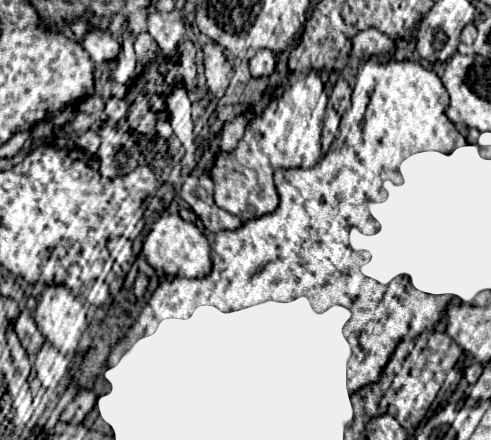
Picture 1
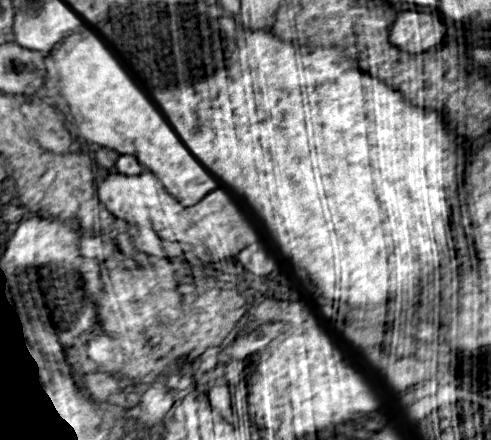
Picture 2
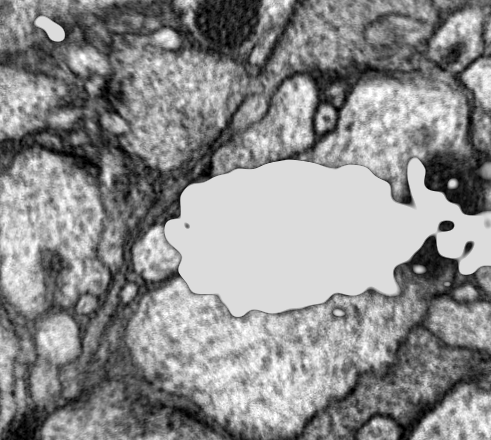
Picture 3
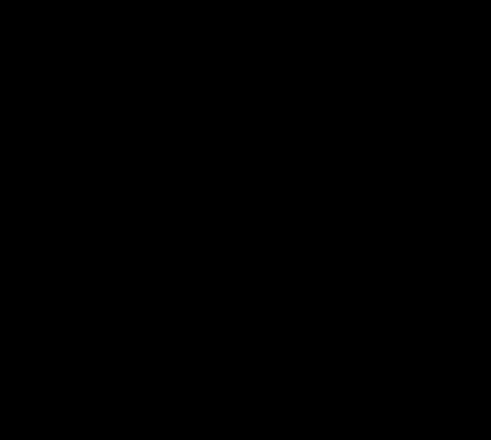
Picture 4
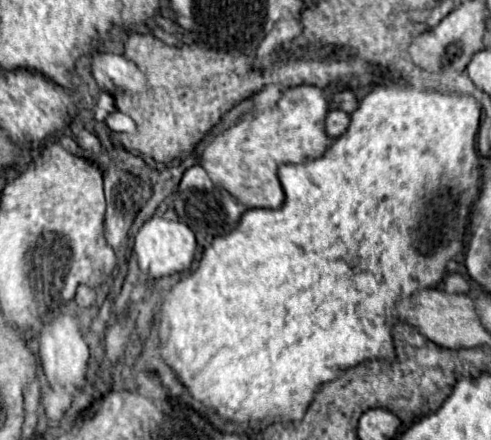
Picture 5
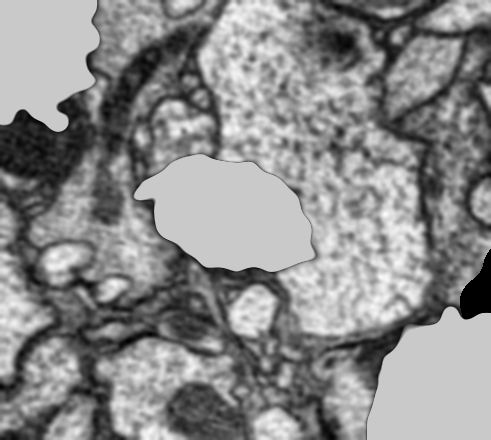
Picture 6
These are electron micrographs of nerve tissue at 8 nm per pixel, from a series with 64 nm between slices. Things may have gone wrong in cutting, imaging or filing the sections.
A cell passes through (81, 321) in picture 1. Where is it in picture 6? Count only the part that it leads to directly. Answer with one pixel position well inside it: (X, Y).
(277, 429)

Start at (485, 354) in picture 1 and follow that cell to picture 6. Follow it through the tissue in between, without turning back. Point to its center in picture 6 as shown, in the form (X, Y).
(421, 69)

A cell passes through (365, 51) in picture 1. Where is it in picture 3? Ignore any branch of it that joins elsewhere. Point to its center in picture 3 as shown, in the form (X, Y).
(400, 30)

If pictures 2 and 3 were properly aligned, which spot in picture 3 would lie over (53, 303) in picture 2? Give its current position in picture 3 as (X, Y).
(223, 16)

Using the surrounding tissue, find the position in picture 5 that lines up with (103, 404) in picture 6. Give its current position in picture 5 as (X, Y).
(27, 169)

